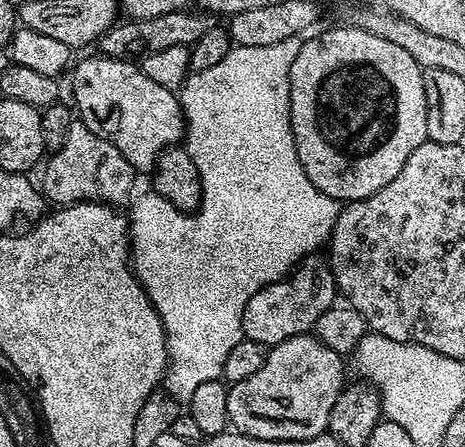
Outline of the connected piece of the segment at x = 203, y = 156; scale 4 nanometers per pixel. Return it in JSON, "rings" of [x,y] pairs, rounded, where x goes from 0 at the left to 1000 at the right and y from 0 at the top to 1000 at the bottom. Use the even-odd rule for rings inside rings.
{"rings":[[[628,81],[626,85],[609,85],[609,94],[591,94],[591,103],[523,103],[520,107],[501,103],[467,145],[454,148],[454,157],[415,161],[406,168],[398,179],[398,190],[385,201],[389,248],[398,255],[394,329],[413,345],[419,371],[432,391],[432,459],[424,463],[417,479],[385,472],[376,461],[368,461],[368,452],[359,452],[348,438],[335,434],[297,436],[284,450],[286,477],[275,477],[273,483],[282,539],[282,597],[295,629],[310,640],[320,673],[329,678],[329,691],[351,718],[355,772],[363,785],[359,848],[353,852],[351,868],[359,884],[376,897],[404,899],[437,855],[475,848],[480,810],[488,801],[488,792],[497,792],[503,774],[514,774],[514,765],[527,749],[523,694],[535,669],[566,640],[615,624],[630,602],[641,597],[656,575],[680,557],[673,555],[680,546],[697,548],[705,539],[708,526],[714,523],[720,497],[733,477],[735,459],[729,450],[695,434],[673,414],[669,398],[660,398],[660,389],[643,362],[643,345],[634,336],[634,309],[622,271],[622,168],[626,166],[626,139],[634,139],[634,121],[643,121],[647,101],[649,92],[639,81]]]}

